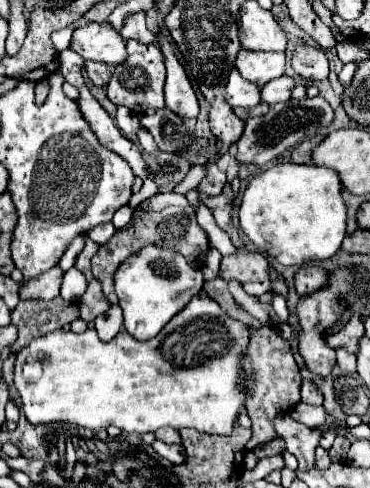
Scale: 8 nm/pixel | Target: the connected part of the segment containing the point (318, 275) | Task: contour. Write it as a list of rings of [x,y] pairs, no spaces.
[[[303,266],[295,272],[295,290],[299,294],[317,292],[327,282],[327,272],[321,266]]]

